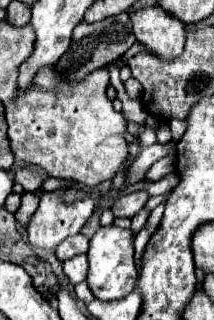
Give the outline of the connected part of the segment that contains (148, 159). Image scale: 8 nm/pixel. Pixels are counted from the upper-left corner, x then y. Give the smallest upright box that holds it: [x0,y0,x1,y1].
[123,142,175,186]

